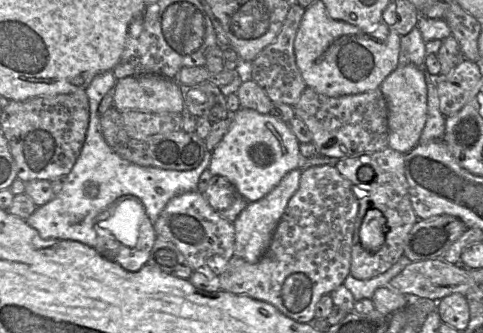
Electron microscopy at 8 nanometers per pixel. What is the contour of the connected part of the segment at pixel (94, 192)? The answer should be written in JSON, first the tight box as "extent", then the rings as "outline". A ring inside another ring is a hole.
{"extent":[25,109,212,248],"outline":[[[98,109],[90,111],[84,144],[72,170],[65,177],[62,190],[48,203],[38,206],[25,221],[38,231],[42,239],[73,240],[95,248],[94,225],[101,211],[126,197],[134,197],[142,203],[149,219],[155,223],[173,197],[198,189],[199,178],[208,168],[211,158],[212,151],[206,150],[200,165],[192,170],[168,170],[133,164],[110,148],[101,132]]]}

